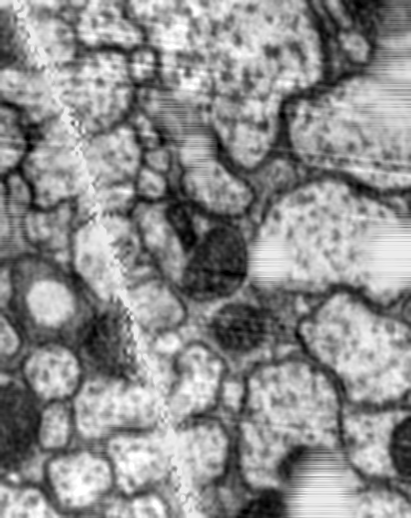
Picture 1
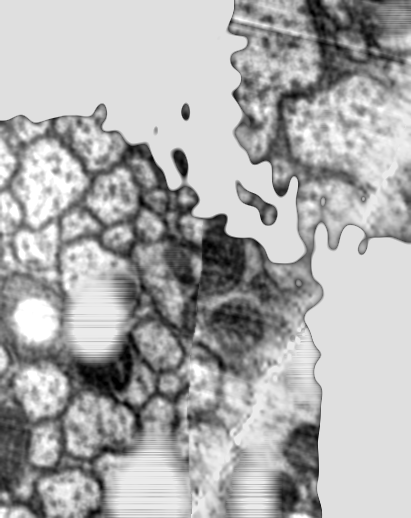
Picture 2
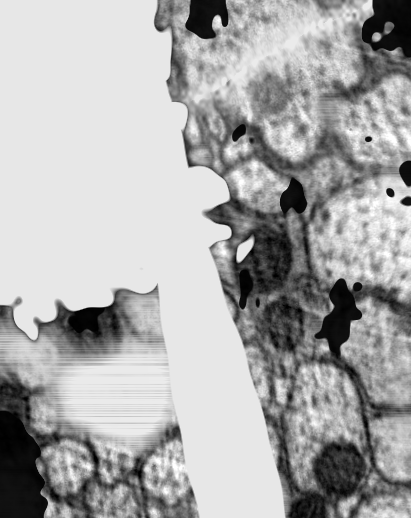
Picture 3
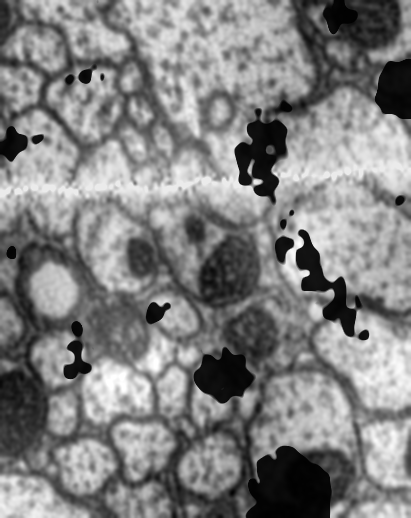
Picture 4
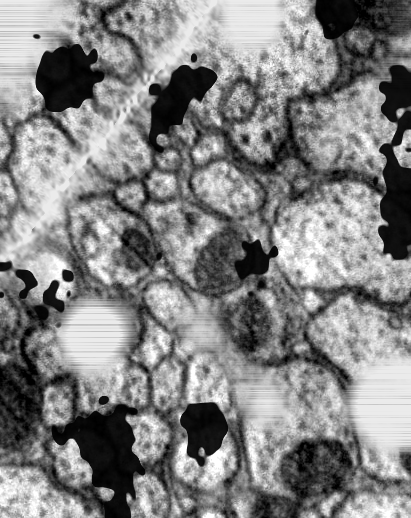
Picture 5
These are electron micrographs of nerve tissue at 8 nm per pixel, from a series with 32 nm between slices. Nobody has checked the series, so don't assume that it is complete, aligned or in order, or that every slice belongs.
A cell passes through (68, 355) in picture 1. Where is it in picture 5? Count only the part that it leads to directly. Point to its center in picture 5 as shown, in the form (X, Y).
(54, 350)

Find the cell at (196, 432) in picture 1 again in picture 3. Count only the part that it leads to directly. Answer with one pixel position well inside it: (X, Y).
(173, 470)

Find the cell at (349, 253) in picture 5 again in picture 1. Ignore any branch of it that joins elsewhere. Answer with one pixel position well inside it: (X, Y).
(326, 237)

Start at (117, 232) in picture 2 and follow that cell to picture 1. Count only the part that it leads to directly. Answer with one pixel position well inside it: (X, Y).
(118, 199)

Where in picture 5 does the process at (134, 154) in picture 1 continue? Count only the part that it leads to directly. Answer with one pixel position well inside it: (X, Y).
(125, 154)

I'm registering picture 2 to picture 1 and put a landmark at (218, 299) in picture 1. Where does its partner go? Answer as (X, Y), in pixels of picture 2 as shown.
(217, 297)

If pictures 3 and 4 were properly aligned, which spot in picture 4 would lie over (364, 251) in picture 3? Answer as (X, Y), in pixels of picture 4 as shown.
(337, 262)

